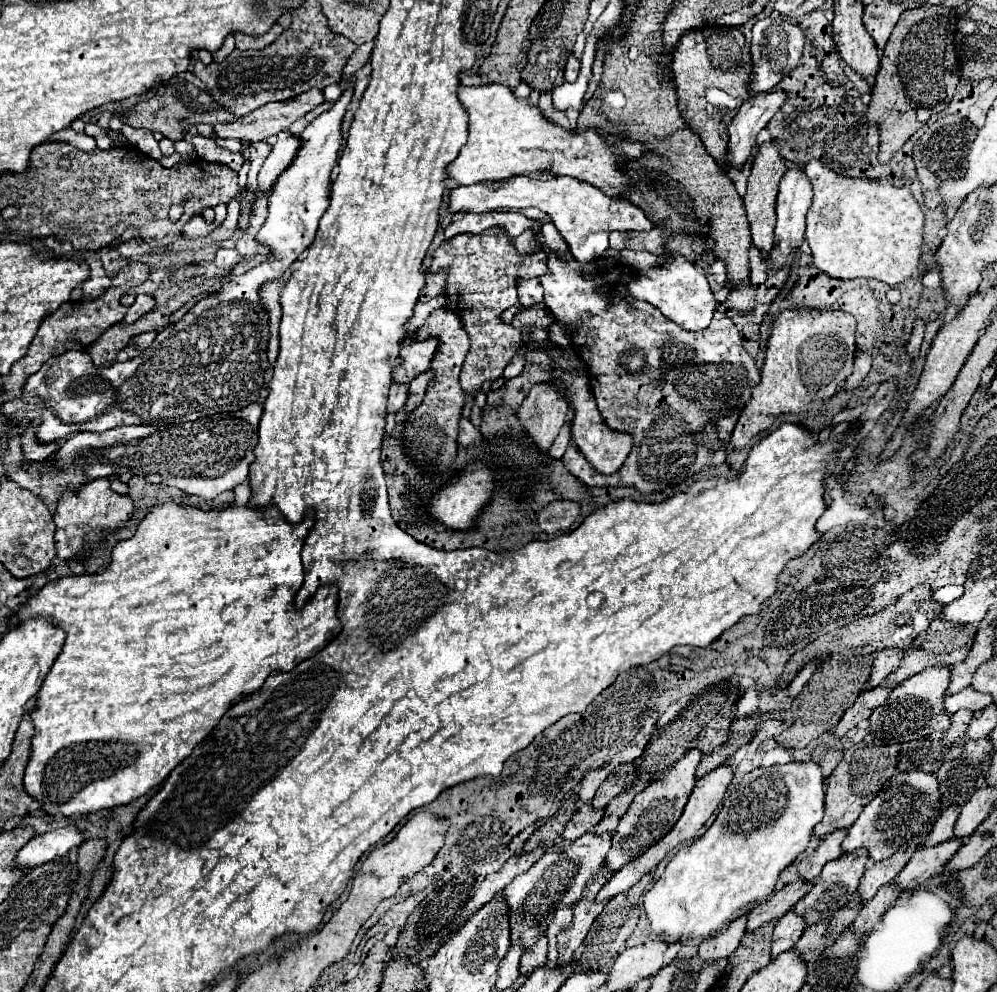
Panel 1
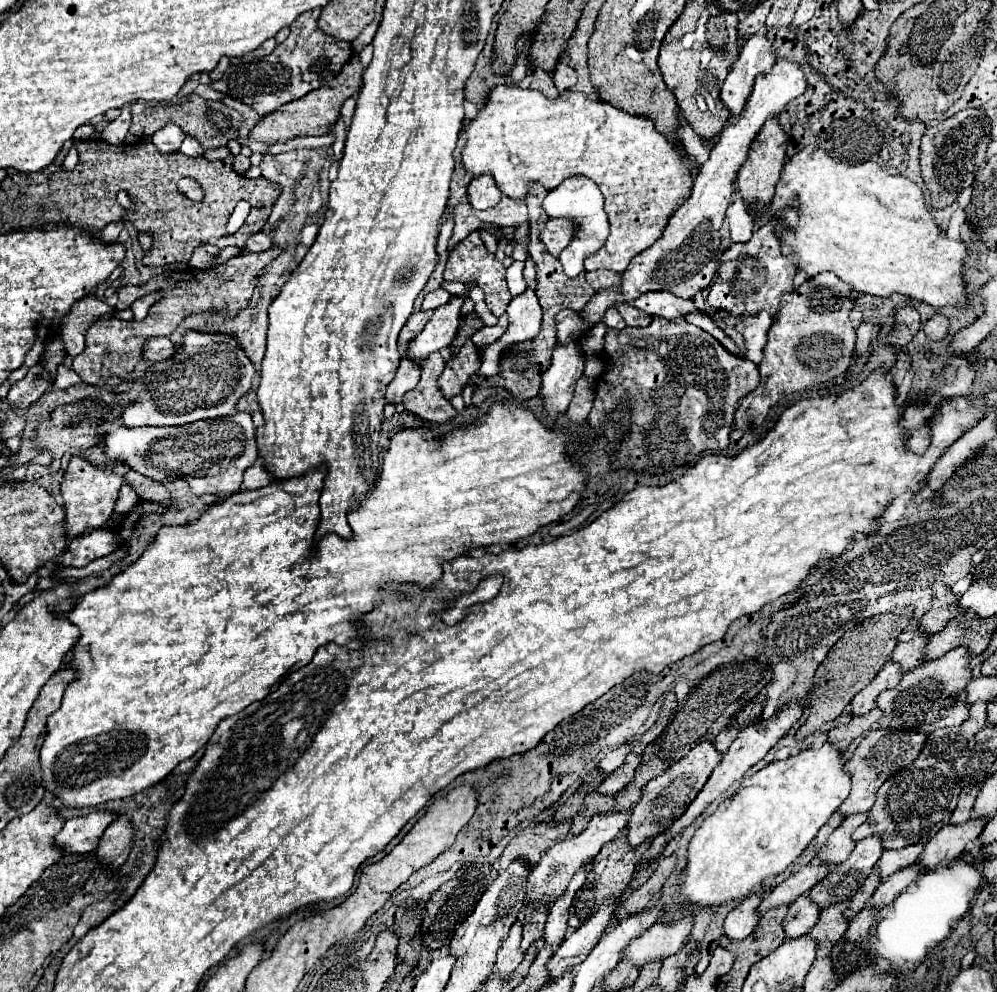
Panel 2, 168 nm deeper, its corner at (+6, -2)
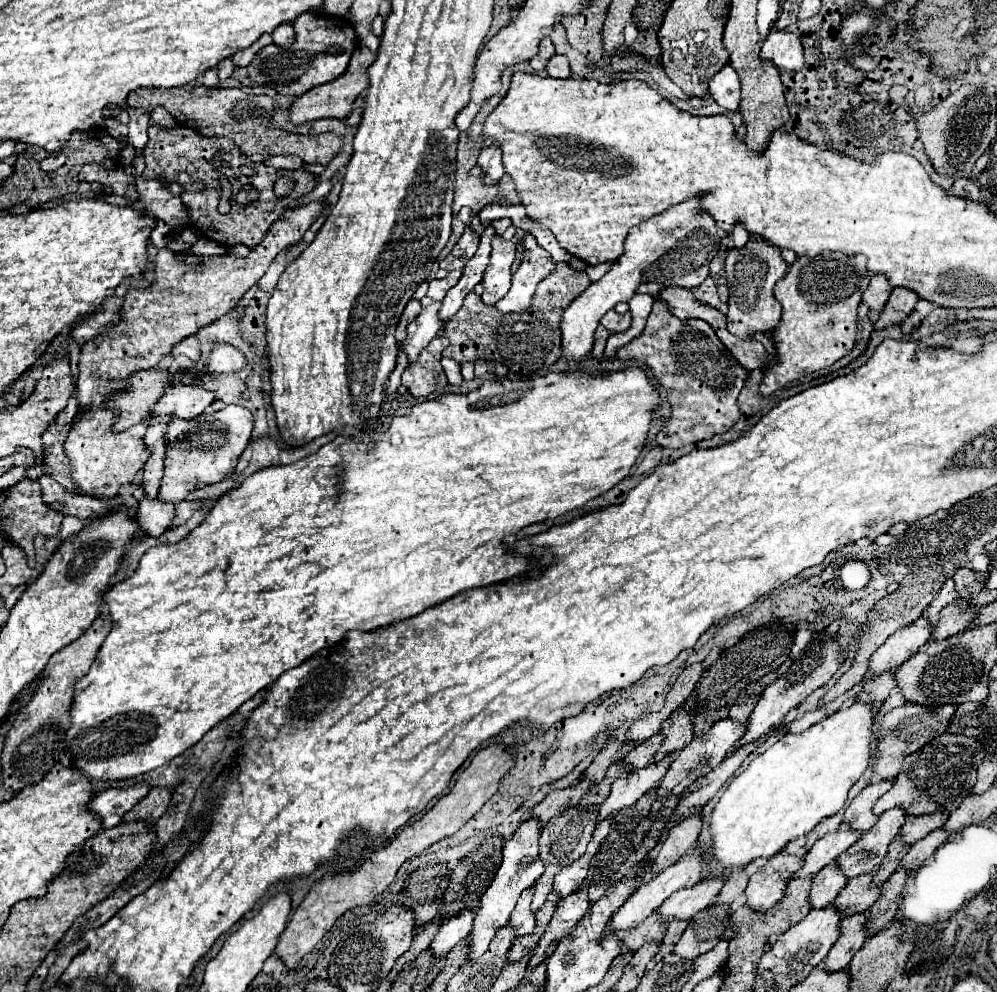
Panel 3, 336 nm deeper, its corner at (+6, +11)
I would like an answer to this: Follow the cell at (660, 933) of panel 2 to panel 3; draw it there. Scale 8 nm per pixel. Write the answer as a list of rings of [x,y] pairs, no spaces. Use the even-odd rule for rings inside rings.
[[[709,877],[689,889],[679,889],[675,895],[663,901],[663,905],[655,911],[661,919],[667,921],[689,921],[699,911],[707,909],[717,893],[723,887],[723,877]]]

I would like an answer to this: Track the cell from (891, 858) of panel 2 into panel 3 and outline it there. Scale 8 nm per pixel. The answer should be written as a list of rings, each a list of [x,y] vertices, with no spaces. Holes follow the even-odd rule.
[[[935,813],[935,815],[923,815],[923,817],[907,817],[899,837],[903,839],[903,845],[913,845],[915,841],[923,839],[937,827],[941,827],[947,821],[947,813]]]

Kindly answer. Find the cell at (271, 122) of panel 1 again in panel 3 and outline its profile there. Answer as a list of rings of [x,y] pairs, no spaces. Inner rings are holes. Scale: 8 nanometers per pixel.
[[[357,47],[355,53],[351,55],[351,65],[347,67],[347,73],[343,77],[337,77],[335,81],[329,81],[327,85],[317,85],[315,89],[309,89],[303,93],[303,97],[297,97],[293,105],[289,107],[289,121],[293,125],[303,125],[303,123],[313,123],[317,119],[345,119],[351,113],[351,103],[359,93],[363,93],[369,87],[367,79],[367,67],[375,61],[375,53],[371,53],[367,47]]]

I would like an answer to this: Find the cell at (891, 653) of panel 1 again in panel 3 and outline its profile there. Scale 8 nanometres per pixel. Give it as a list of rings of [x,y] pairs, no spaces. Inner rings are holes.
[[[957,599],[957,601],[953,601],[953,603],[949,603],[947,607],[941,609],[941,613],[939,613],[939,623],[933,627],[929,641],[947,639],[947,637],[951,637],[951,635],[955,635],[955,633],[965,631],[965,629],[971,625],[971,619],[973,619],[973,615],[975,615],[975,609],[971,609],[971,607],[963,605],[963,603],[965,603],[965,601]]]

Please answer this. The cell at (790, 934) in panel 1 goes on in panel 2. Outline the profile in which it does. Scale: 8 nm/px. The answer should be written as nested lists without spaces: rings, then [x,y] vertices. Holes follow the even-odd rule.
[[[809,894],[799,896],[791,904],[791,908],[787,912],[787,918],[783,922],[787,938],[799,938],[799,936],[809,934],[809,930],[817,924],[819,914],[821,914],[821,908],[811,900]]]

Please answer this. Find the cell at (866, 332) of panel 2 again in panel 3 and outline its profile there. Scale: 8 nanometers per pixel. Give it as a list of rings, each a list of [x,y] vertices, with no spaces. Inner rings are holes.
[[[875,275],[871,279],[871,285],[867,287],[867,291],[863,293],[863,303],[871,311],[881,311],[883,309],[881,303],[885,303],[889,299],[891,291],[893,291],[893,287],[889,285],[889,281],[885,277],[881,277],[881,275]]]

